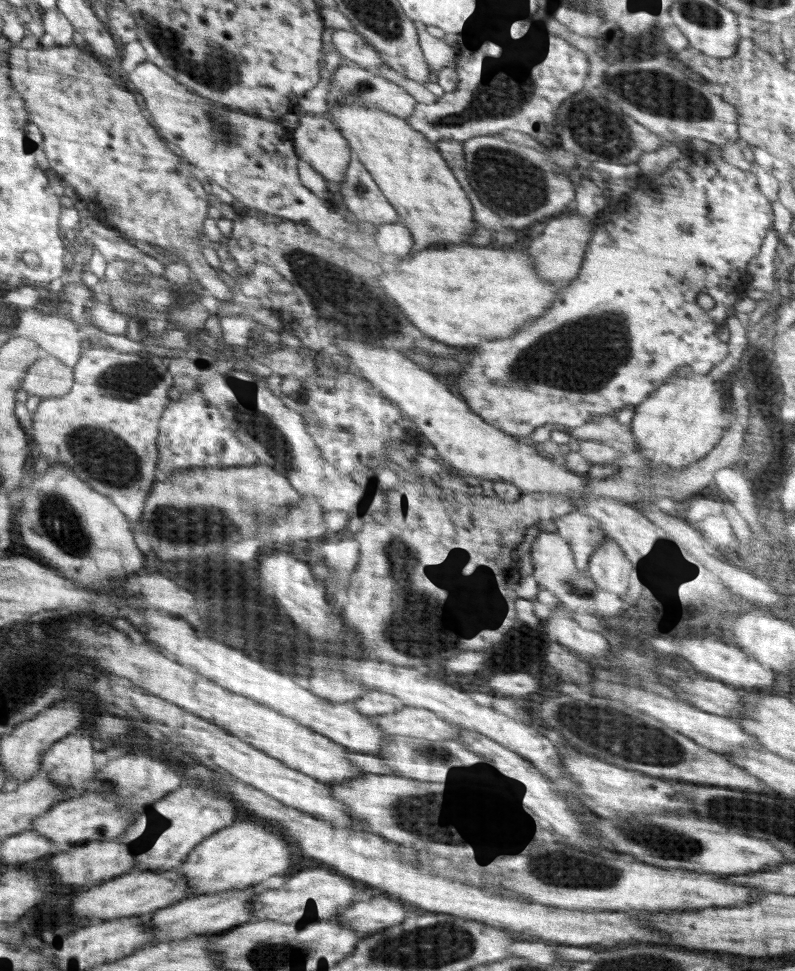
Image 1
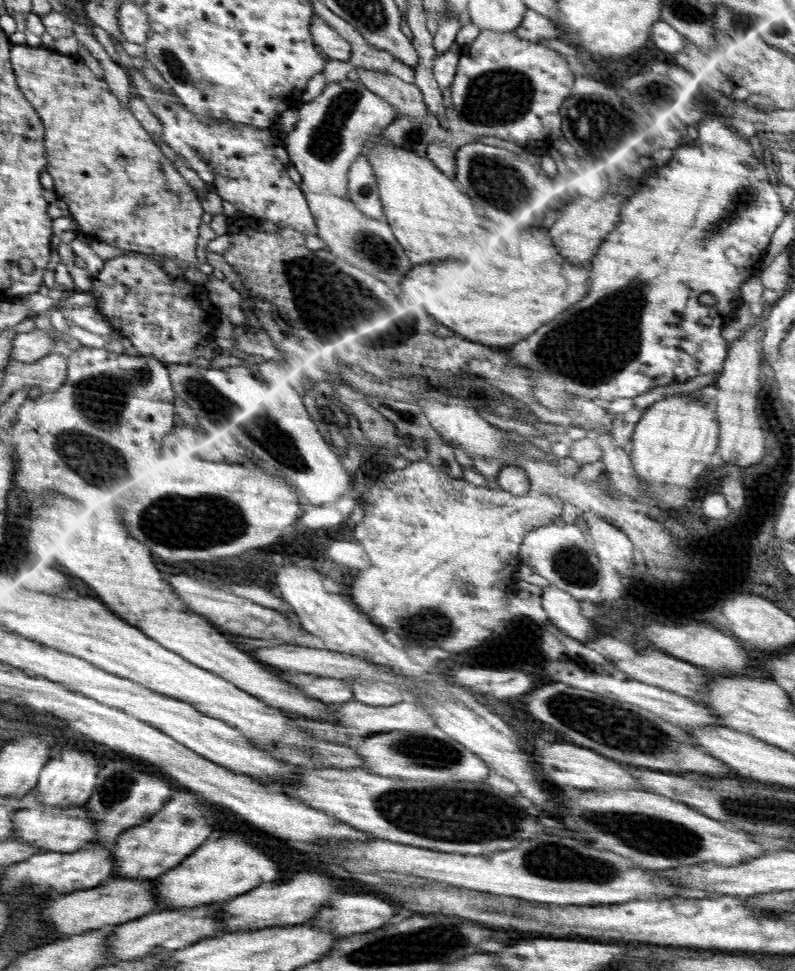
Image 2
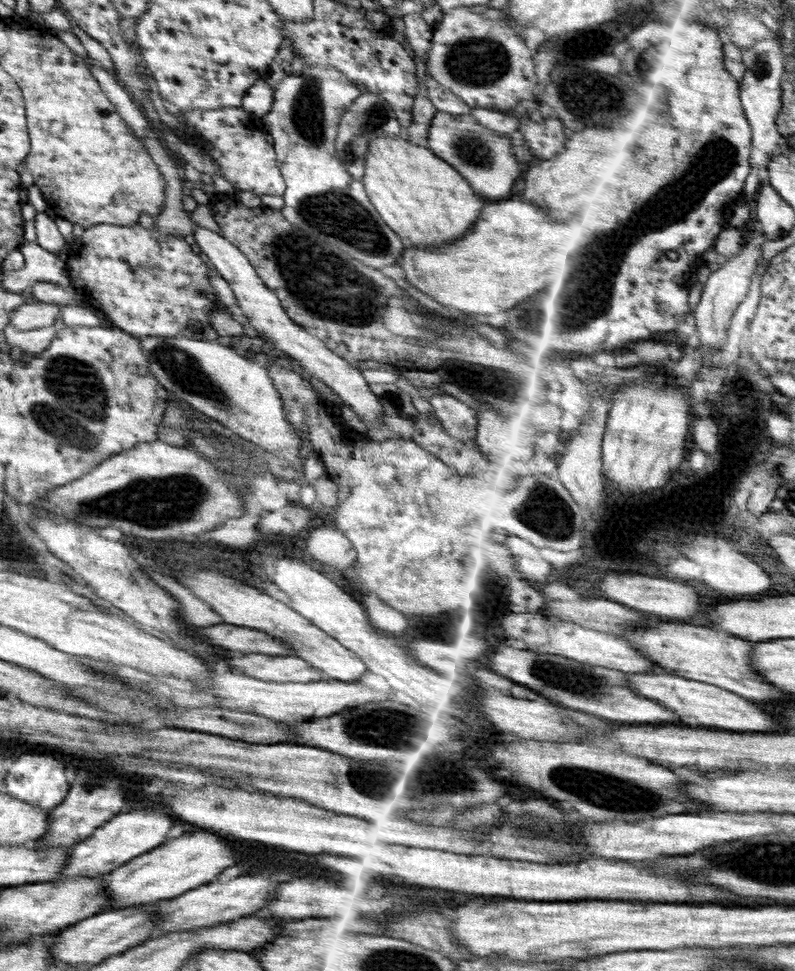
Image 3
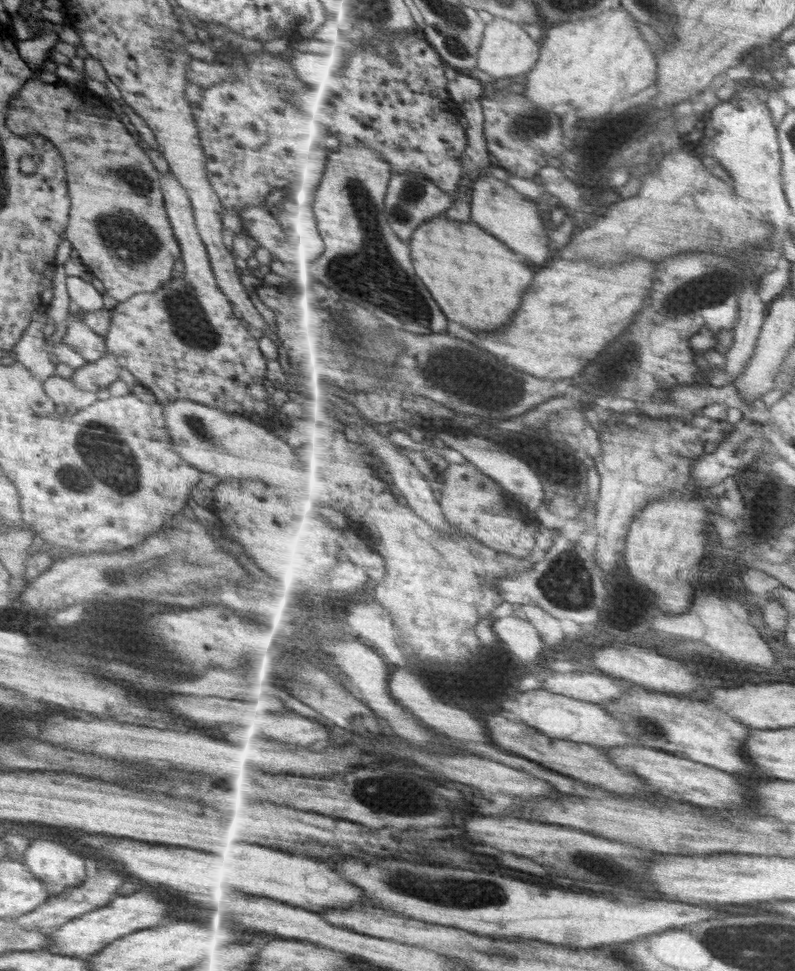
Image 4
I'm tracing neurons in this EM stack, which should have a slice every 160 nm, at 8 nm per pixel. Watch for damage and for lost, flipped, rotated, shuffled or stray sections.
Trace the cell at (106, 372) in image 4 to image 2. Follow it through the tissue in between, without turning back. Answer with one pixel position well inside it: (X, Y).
(26, 348)

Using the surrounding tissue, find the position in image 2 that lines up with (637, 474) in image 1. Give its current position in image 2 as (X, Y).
(643, 470)

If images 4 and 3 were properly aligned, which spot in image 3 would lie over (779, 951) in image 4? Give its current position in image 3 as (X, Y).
(766, 863)

